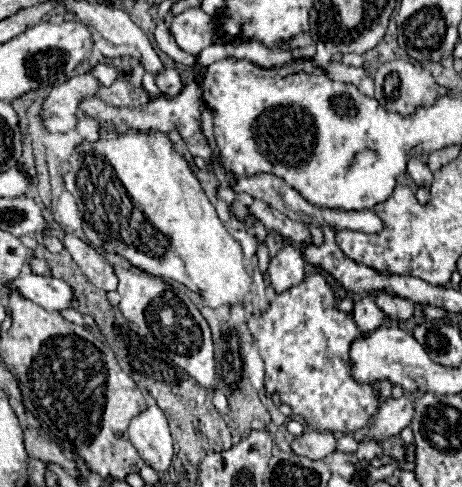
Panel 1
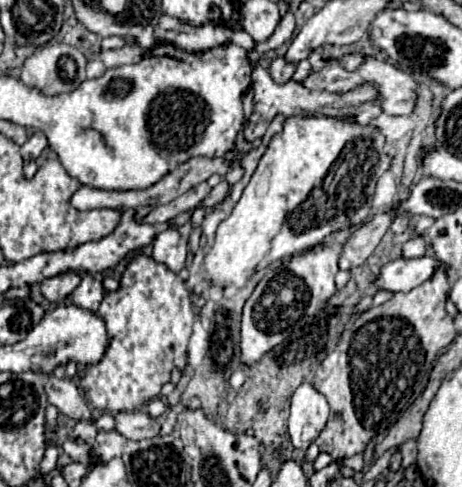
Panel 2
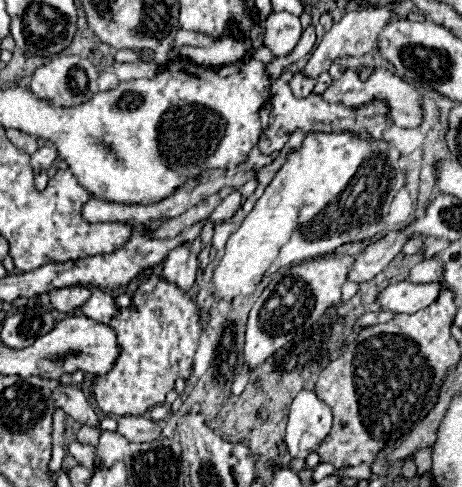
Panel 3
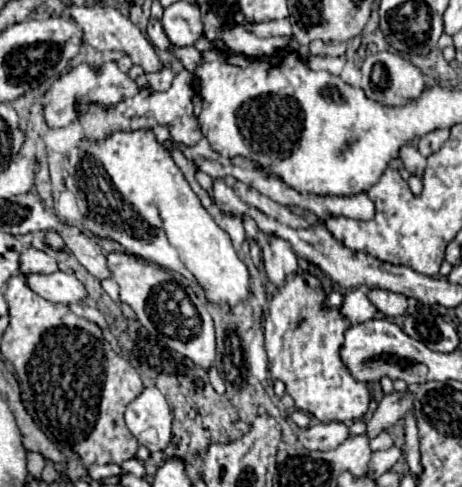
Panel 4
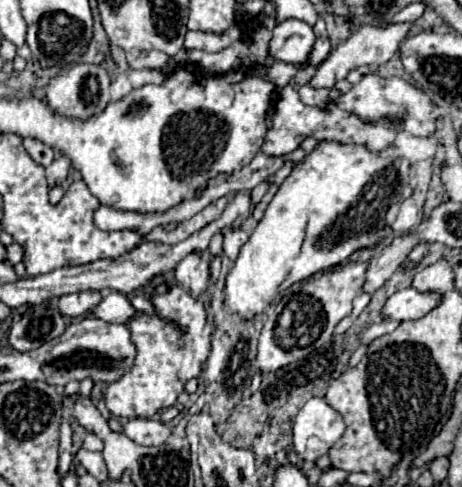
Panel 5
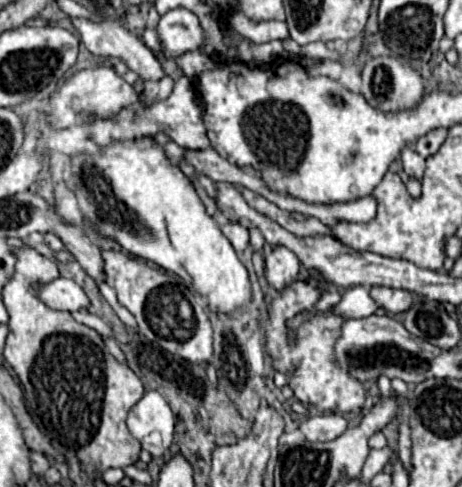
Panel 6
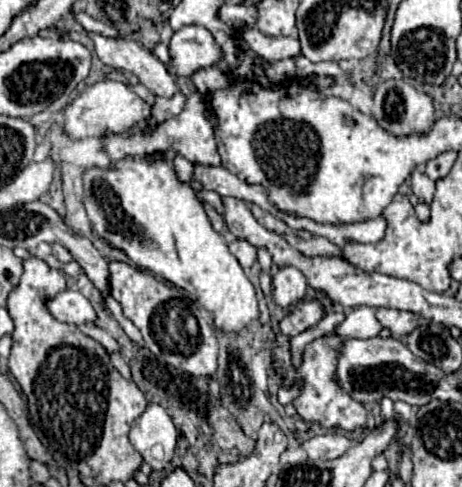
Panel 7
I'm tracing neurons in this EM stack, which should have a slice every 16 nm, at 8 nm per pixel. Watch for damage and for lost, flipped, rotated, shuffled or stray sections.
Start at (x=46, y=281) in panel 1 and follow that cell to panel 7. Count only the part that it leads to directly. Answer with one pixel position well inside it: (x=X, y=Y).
(x=69, y=307)

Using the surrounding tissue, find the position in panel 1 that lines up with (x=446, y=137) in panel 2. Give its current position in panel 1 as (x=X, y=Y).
(x=12, y=153)

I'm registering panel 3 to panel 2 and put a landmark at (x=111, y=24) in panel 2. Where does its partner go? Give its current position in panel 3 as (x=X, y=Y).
(x=124, y=37)

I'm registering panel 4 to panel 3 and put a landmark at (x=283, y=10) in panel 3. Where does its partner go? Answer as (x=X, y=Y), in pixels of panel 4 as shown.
(x=181, y=0)

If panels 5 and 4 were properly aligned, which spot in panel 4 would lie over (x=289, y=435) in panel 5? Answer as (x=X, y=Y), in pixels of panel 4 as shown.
(x=174, y=425)

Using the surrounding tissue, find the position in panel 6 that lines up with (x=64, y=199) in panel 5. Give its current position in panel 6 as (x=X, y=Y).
(x=406, y=191)

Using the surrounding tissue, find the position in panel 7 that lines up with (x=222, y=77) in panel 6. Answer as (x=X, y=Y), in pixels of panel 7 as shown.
(x=234, y=94)

